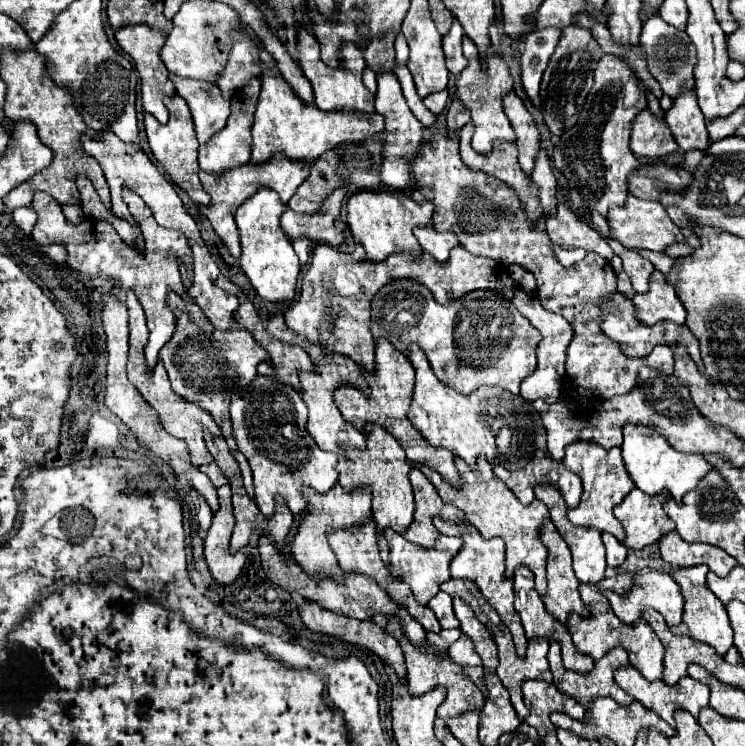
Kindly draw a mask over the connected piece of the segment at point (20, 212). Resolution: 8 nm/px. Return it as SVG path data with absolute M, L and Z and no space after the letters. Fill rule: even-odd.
M19 207L13 211L13 219L15 219L15 225L31 237L31 231L35 227L35 221L37 221L37 215L35 215L35 209L31 207Z

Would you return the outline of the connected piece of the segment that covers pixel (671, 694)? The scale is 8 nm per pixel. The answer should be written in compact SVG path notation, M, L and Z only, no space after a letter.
M627 665L627 667L615 671L615 681L617 681L617 685L619 685L623 691L627 691L633 699L637 699L637 701L639 701L643 707L647 707L649 711L657 713L657 715L659 715L663 721L667 721L673 729L675 729L675 719L673 719L673 715L675 715L679 709L689 711L689 713L697 719L697 717L699 717L699 711L709 705L709 689L707 689L707 685L703 685L703 683L691 679L691 677L683 677L675 687L669 687L669 685L663 683L663 681L653 681L653 683L647 681L637 669L633 669L631 665Z

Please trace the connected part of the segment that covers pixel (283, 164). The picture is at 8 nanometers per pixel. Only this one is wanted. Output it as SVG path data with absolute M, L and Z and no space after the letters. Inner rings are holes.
M275 155L265 165L249 165L247 163L243 167L237 167L237 169L231 169L227 173L223 173L223 175L207 175L205 171L199 171L201 185L211 195L211 205L203 207L201 213L209 219L211 227L221 237L221 241L227 245L227 249L231 251L231 255L235 259L239 259L241 257L241 245L239 245L239 231L235 227L235 211L237 211L237 207L243 201L247 201L249 197L253 197L263 187L273 189L281 197L281 203L287 205L287 201L297 191L297 187L307 179L307 175L309 175L307 171L309 171L307 165L297 165L295 161L289 161L283 155Z

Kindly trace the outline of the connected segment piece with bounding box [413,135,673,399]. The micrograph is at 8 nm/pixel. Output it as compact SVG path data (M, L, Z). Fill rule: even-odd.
M433 135L415 157L413 173L417 177L413 201L431 201L435 205L431 223L437 231L453 231L459 243L473 255L491 257L507 267L521 265L535 275L541 305L553 313L563 315L575 331L575 337L567 347L565 361L571 383L591 389L597 399L609 399L613 395L629 393L639 379L641 367L651 367L663 375L673 375L671 347L657 345L649 357L627 357L619 345L615 345L615 341L611 341L601 331L601 311L597 301L603 293L617 289L611 263L597 253L587 253L583 261L571 267L563 267L551 249L551 239L547 233L537 231L527 223L517 195L499 179L487 177L485 173L463 165L457 137Z

